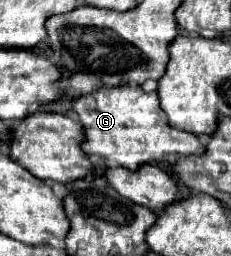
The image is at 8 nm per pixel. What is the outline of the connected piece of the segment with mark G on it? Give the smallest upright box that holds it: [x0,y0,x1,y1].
[72,85,204,169]

